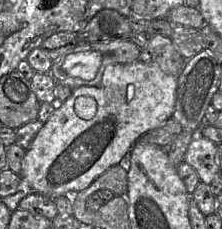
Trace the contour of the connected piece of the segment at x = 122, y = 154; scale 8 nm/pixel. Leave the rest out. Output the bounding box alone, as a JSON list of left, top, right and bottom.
[20,60,178,198]

